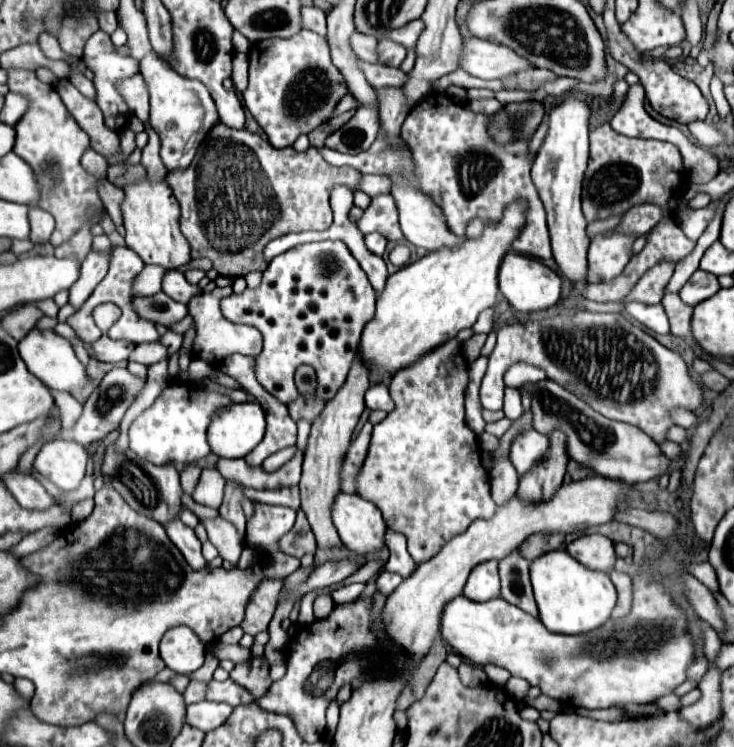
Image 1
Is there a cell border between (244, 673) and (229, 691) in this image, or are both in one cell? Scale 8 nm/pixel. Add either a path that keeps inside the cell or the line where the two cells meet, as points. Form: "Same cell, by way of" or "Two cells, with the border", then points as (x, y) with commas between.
Two cells, with the border (229, 678), (233, 682), (239, 684), (239, 686), (242, 686), (245, 690), (248, 690), (251, 693), (251, 696), (253, 697), (254, 701)

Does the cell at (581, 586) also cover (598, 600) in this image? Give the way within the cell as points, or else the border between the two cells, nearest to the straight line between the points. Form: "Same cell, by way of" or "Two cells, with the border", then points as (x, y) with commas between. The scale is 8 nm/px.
Same cell, by way of (587, 598)

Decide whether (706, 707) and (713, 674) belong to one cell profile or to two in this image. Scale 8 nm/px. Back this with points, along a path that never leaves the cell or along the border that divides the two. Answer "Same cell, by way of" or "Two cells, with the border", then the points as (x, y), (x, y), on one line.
Same cell, by way of (709, 691)

